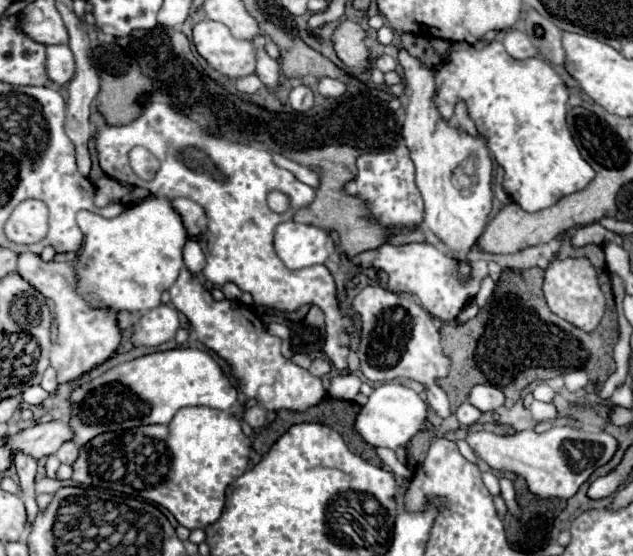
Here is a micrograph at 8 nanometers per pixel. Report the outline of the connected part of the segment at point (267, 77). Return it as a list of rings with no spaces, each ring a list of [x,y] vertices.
[[[257,36],[253,40],[255,48],[257,48],[257,76],[259,80],[263,82],[263,86],[271,92],[275,92],[279,88],[279,74],[281,74],[281,68],[279,68],[279,60],[273,60],[267,56],[267,52],[263,50],[265,46],[265,36]]]

